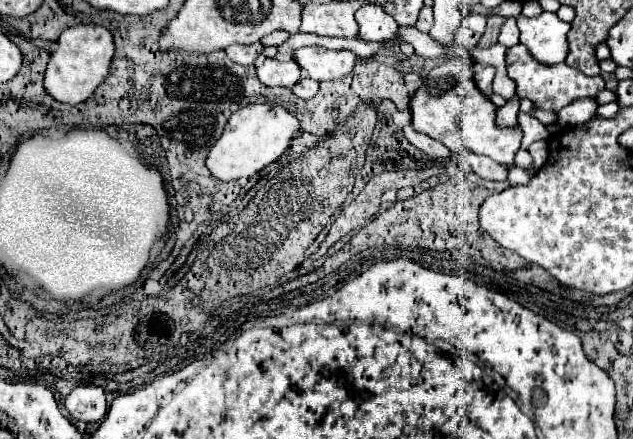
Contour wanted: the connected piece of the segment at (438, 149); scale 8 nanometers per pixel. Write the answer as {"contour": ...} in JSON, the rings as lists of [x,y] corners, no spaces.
{"contour":[[[407,123],[407,125],[403,127],[403,133],[405,133],[405,137],[407,137],[417,149],[421,149],[423,153],[427,153],[427,155],[431,155],[431,157],[453,157],[453,153],[451,153],[443,143],[431,139],[429,135],[425,135],[425,133],[421,133],[421,131],[415,131],[413,123]]]}

